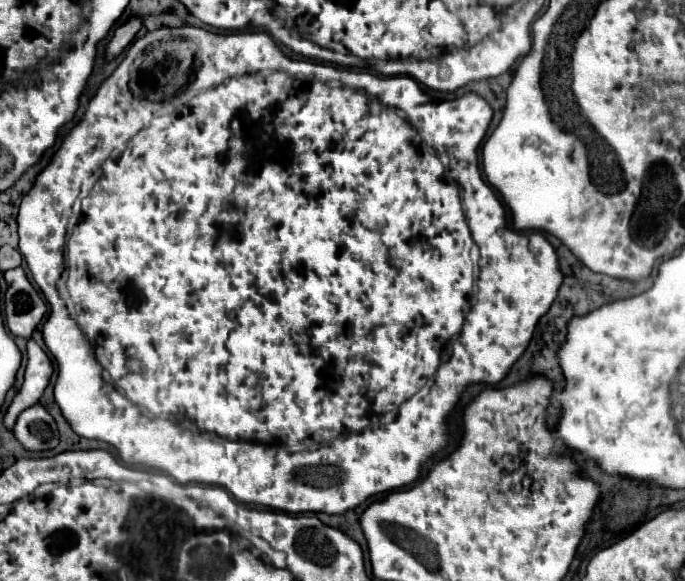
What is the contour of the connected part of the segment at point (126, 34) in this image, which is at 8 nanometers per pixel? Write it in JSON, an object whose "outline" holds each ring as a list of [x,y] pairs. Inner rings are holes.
{"outline":[[[132,17],[128,19],[124,25],[120,25],[116,31],[114,31],[114,37],[110,39],[110,43],[106,45],[106,51],[104,51],[104,59],[106,61],[112,61],[116,59],[116,55],[120,55],[124,51],[124,47],[136,37],[136,33],[140,31],[142,27],[142,21],[138,17]]]}

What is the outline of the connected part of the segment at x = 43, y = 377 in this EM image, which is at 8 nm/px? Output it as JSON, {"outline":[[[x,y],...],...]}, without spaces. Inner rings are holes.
{"outline":[[[30,339],[26,345],[26,353],[28,353],[28,365],[26,365],[26,373],[24,373],[24,383],[20,387],[20,391],[16,393],[16,397],[12,399],[10,407],[4,413],[4,427],[12,429],[16,417],[32,407],[34,403],[38,403],[38,399],[42,397],[50,377],[52,377],[52,363],[48,359],[48,355]]]}

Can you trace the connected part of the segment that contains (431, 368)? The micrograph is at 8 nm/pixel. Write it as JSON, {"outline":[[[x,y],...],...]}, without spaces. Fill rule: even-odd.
{"outline":[[[183,25],[183,26],[182,26],[182,27],[176,27],[176,29],[168,29],[168,27],[164,27],[164,29],[158,29],[158,31],[154,31],[154,33],[146,33],[146,35],[144,35],[144,37],[140,37],[140,39],[136,39],[136,41],[134,41],[134,43],[132,43],[132,47],[130,47],[130,49],[128,49],[128,53],[126,53],[126,57],[124,57],[124,61],[122,61],[122,63],[120,63],[120,65],[118,65],[118,69],[116,69],[116,71],[114,71],[114,73],[112,73],[112,75],[110,75],[110,77],[108,77],[108,79],[106,79],[106,81],[104,81],[104,83],[102,83],[102,85],[100,85],[100,89],[98,89],[98,91],[96,91],[96,95],[94,95],[94,97],[92,97],[92,101],[90,101],[90,103],[88,103],[88,109],[86,109],[86,113],[84,113],[84,117],[82,117],[82,121],[80,121],[80,123],[78,123],[78,125],[76,125],[76,127],[72,127],[72,129],[70,129],[70,131],[68,131],[68,133],[66,133],[66,135],[64,135],[64,137],[62,137],[62,145],[60,145],[60,147],[58,147],[58,149],[56,149],[56,153],[54,153],[54,155],[52,155],[52,159],[50,159],[50,163],[48,163],[48,165],[46,165],[46,167],[44,167],[44,169],[42,169],[42,171],[40,171],[40,173],[38,173],[38,177],[36,177],[36,181],[34,181],[34,185],[32,185],[32,189],[30,189],[30,191],[28,191],[28,193],[26,193],[26,195],[24,195],[24,197],[22,197],[22,203],[20,203],[20,211],[18,211],[18,219],[16,219],[16,221],[18,221],[18,237],[20,237],[20,247],[18,247],[18,249],[20,249],[20,253],[22,253],[22,255],[24,255],[24,259],[26,259],[26,263],[28,263],[28,269],[30,269],[30,271],[32,271],[32,277],[34,277],[34,281],[36,281],[36,283],[38,283],[38,287],[40,287],[40,290],[41,290],[41,292],[42,292],[42,293],[43,293],[43,294],[44,294],[44,299],[45,299],[45,300],[46,300],[46,301],[47,301],[47,303],[48,303],[48,305],[49,305],[49,310],[50,310],[50,315],[48,315],[48,319],[46,319],[46,323],[44,323],[44,324],[43,324],[43,327],[42,327],[42,335],[43,335],[43,339],[44,339],[44,343],[45,343],[45,346],[46,346],[46,349],[47,349],[47,350],[48,350],[48,351],[49,351],[49,352],[50,352],[50,354],[51,354],[51,355],[52,355],[52,357],[54,357],[54,359],[56,359],[56,365],[58,365],[58,379],[56,379],[56,385],[54,385],[54,397],[56,397],[56,403],[58,403],[58,407],[60,407],[60,411],[62,411],[62,415],[64,415],[64,419],[66,419],[66,421],[68,421],[68,423],[70,423],[70,427],[72,427],[72,431],[74,431],[74,433],[76,433],[76,435],[80,435],[80,437],[86,437],[86,439],[98,439],[98,441],[104,441],[104,443],[110,443],[110,445],[112,445],[112,447],[114,447],[114,449],[116,449],[116,451],[118,451],[118,457],[120,457],[120,459],[122,459],[122,461],[124,461],[124,463],[128,463],[128,465],[134,465],[134,463],[138,463],[138,465],[146,465],[146,467],[154,467],[154,469],[160,469],[160,471],[164,471],[164,473],[168,473],[168,475],[170,475],[170,477],[174,477],[174,479],[176,479],[176,481],[178,481],[178,483],[192,483],[192,481],[194,481],[194,483],[210,483],[210,485],[220,485],[220,487],[224,487],[224,489],[226,489],[226,491],[230,491],[230,493],[232,493],[232,495],[234,495],[234,497],[236,497],[236,499],[238,499],[238,501],[240,501],[240,503],[248,503],[248,505],[260,505],[260,507],[270,507],[270,509],[276,509],[276,511],[284,511],[284,513],[304,513],[304,511],[322,511],[322,513],[344,513],[344,511],[346,511],[346,509],[354,509],[354,507],[356,507],[356,505],[360,505],[360,503],[362,503],[362,501],[366,501],[366,499],[368,499],[368,497],[372,497],[372,495],[378,495],[378,493],[386,493],[386,491],[392,491],[392,489],[398,489],[398,487],[404,487],[404,485],[408,485],[408,483],[414,483],[414,481],[416,481],[416,479],[418,479],[418,475],[420,475],[420,469],[422,469],[422,465],[424,465],[424,461],[426,461],[426,459],[428,459],[428,457],[430,457],[430,455],[432,455],[432,453],[434,453],[434,451],[438,451],[438,449],[442,449],[442,447],[444,447],[444,445],[446,445],[446,441],[448,441],[448,427],[446,427],[446,419],[448,419],[448,415],[450,415],[450,413],[452,413],[452,411],[454,411],[454,407],[456,407],[456,403],[458,403],[458,399],[460,399],[460,393],[462,393],[462,391],[464,391],[464,387],[466,387],[466,385],[470,385],[470,383],[490,383],[490,385],[494,385],[494,383],[498,383],[498,381],[500,381],[500,379],[502,379],[502,377],[504,377],[504,375],[506,375],[506,373],[508,373],[508,369],[510,369],[510,367],[512,367],[512,363],[514,363],[514,361],[516,361],[516,359],[518,359],[518,357],[520,357],[520,355],[522,355],[522,353],[524,353],[524,349],[526,349],[526,347],[528,347],[528,343],[530,343],[530,339],[532,339],[532,333],[534,333],[534,327],[536,327],[536,323],[538,323],[538,319],[540,319],[540,317],[542,317],[542,315],[544,315],[544,313],[546,313],[546,311],[548,311],[548,309],[550,309],[550,305],[552,305],[552,301],[554,301],[554,299],[556,299],[556,291],[558,291],[558,287],[560,287],[560,283],[562,283],[562,273],[560,273],[560,269],[558,269],[558,257],[556,257],[556,251],[554,251],[554,247],[552,247],[552,245],[550,245],[550,243],[548,243],[548,241],[546,241],[546,237],[544,237],[544,235],[542,235],[542,233],[536,233],[536,231],[534,231],[534,233],[520,233],[520,231],[514,231],[514,229],[510,229],[510,227],[508,227],[508,223],[506,223],[506,213],[504,213],[504,207],[502,207],[502,203],[500,203],[500,199],[498,199],[498,197],[496,197],[496,193],[494,193],[494,191],[492,191],[492,187],[490,187],[490,185],[486,185],[486,181],[484,181],[484,179],[482,179],[482,175],[480,175],[480,167],[478,167],[478,145],[480,145],[480,143],[482,143],[482,139],[484,139],[484,135],[486,135],[486,129],[488,129],[488,125],[490,125],[490,121],[492,121],[492,109],[490,109],[490,105],[488,105],[488,103],[486,103],[486,101],[484,101],[484,99],[482,99],[482,97],[480,97],[480,95],[476,95],[476,93],[466,93],[466,95],[462,95],[462,97],[458,97],[458,99],[452,99],[452,101],[438,101],[438,99],[434,99],[434,97],[430,97],[430,95],[428,95],[428,93],[424,93],[424,91],[422,91],[422,89],[420,89],[420,87],[418,87],[418,83],[414,83],[414,79],[410,79],[410,77],[376,77],[376,75],[372,75],[372,73],[352,73],[352,71],[342,71],[342,69],[336,69],[336,67],[326,67],[326,65],[318,65],[318,63],[312,63],[312,61],[296,61],[296,59],[290,59],[290,57],[286,57],[286,55],[284,55],[284,53],[282,53],[282,51],[280,51],[280,49],[278,49],[278,47],[276,47],[276,43],[274,43],[274,41],[272,41],[272,39],[270,39],[270,37],[268,37],[268,35],[266,35],[266,33],[258,33],[258,32],[254,32],[254,31],[243,31],[243,32],[237,32],[237,33],[228,33],[228,35],[220,35],[220,33],[212,33],[212,31],[207,31],[207,30],[206,30],[206,29],[198,29],[198,27],[194,27],[194,26],[189,26],[189,25]],[[196,45],[198,45],[198,59],[200,59],[200,61],[202,61],[202,65],[200,65],[200,69],[198,69],[198,81],[192,81],[192,75],[194,75],[194,55],[196,55]],[[262,69],[270,69],[270,71],[284,71],[284,73],[304,73],[304,75],[314,75],[314,81],[296,81],[296,79],[292,79],[292,77],[288,77],[288,87],[268,87],[268,85],[266,85],[266,77],[258,77],[258,75],[254,75],[254,73],[256,73],[256,71],[262,71]],[[396,109],[402,109],[402,111],[404,111],[404,113],[406,113],[406,119],[408,119],[408,121],[410,121],[410,123],[408,123],[408,121],[406,121],[406,119],[404,119],[404,117],[400,117],[400,115],[398,115],[398,113],[396,113]],[[456,137],[460,137],[460,139],[462,139],[462,143],[456,143]],[[112,151],[118,151],[118,155],[120,155],[120,157],[118,157],[118,159],[108,159],[108,157],[110,157],[110,153],[112,153]],[[100,165],[102,165],[102,177],[100,177],[100,179],[98,179],[98,181],[96,181],[96,183],[94,183],[94,187],[92,187],[92,191],[90,191],[90,195],[88,195],[88,197],[86,197],[86,199],[84,199],[84,201],[82,201],[82,215],[80,215],[80,219],[78,219],[78,225],[76,225],[76,227],[74,227],[74,231],[72,231],[72,235],[70,235],[70,239],[68,239],[68,271],[65,271],[65,270],[64,270],[64,268],[66,268],[66,267],[65,267],[65,260],[64,260],[64,243],[66,243],[66,231],[68,231],[68,219],[70,219],[70,215],[72,215],[72,205],[74,205],[74,201],[76,201],[76,197],[78,197],[78,193],[80,193],[80,185],[82,185],[82,181],[84,181],[84,179],[86,179],[86,177],[88,177],[88,175],[90,175],[90,173],[92,173],[92,171],[96,171],[96,167],[100,167]],[[470,231],[472,231],[472,239],[473,239],[473,240],[474,240],[474,243],[476,243],[476,245],[478,245],[478,247],[480,247],[480,261],[478,261],[478,267],[480,267],[480,275],[478,275],[478,278],[477,278],[477,281],[476,281],[476,284],[477,284],[477,286],[478,286],[478,291],[477,291],[477,293],[476,293],[476,296],[475,296],[475,297],[474,297],[474,298],[475,298],[475,299],[474,299],[474,301],[473,301],[473,303],[472,303],[472,305],[471,305],[471,308],[470,308],[470,301],[472,301],[472,290],[473,290],[473,287],[474,287],[474,285],[475,285],[475,284],[474,284],[474,282],[475,282],[475,270],[474,270],[474,269],[475,269],[475,268],[474,268],[474,265],[473,265],[473,263],[472,263],[472,261],[470,261],[470,247],[472,247],[472,239],[470,239]],[[454,335],[458,335],[458,339],[456,339],[456,345],[454,345],[454,347],[450,347],[450,351],[446,351],[446,359],[442,359],[442,349],[444,349],[444,345],[446,345],[446,343],[448,343],[448,341],[450,341],[450,339],[452,339],[452,337],[454,337]],[[108,373],[110,373],[110,377],[112,377],[112,378],[111,378],[111,381],[110,381],[110,382],[108,382],[108,381],[106,381],[106,379],[104,379],[104,377],[102,377],[102,374],[108,374]],[[432,375],[434,375],[434,383],[432,383],[432,387],[430,387],[430,391],[428,391],[428,393],[426,393],[426,397],[424,397],[424,399],[410,399],[410,397],[412,397],[412,395],[414,395],[414,393],[416,393],[416,391],[418,391],[418,389],[420,389],[420,387],[422,387],[422,385],[426,385],[426,381],[428,381],[428,379],[430,379],[430,377],[432,377]],[[400,403],[402,403],[402,407],[400,407],[400,409],[398,409],[398,417],[396,417],[396,419],[394,419],[394,421],[392,421],[392,423],[388,423],[388,425],[382,425],[382,427],[378,427],[378,429],[366,429],[366,427],[370,427],[370,425],[376,425],[376,423],[378,423],[378,419],[380,419],[380,417],[382,417],[382,415],[384,415],[384,413],[386,413],[386,407],[398,407],[398,405],[400,405]],[[210,439],[214,439],[214,441],[250,441],[250,443],[214,443],[214,441],[210,441]],[[298,443],[302,443],[302,445],[304,445],[304,451],[300,451],[300,453],[298,453],[298,455],[294,455],[294,453],[292,453],[292,451],[290,451],[290,447],[294,447],[294,445],[298,445]]]}

